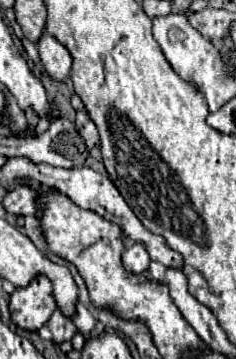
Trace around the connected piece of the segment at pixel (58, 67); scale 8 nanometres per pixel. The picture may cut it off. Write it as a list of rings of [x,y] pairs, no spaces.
[[[42,34],[38,40],[38,52],[42,60],[42,68],[46,74],[58,82],[66,80],[72,68],[72,56],[70,52],[50,34]]]

